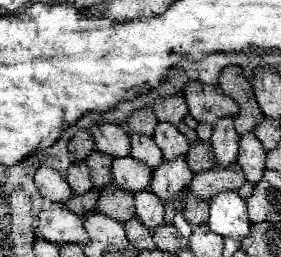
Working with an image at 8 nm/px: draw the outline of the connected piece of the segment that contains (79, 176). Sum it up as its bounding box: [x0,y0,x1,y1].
[66,162,92,194]

